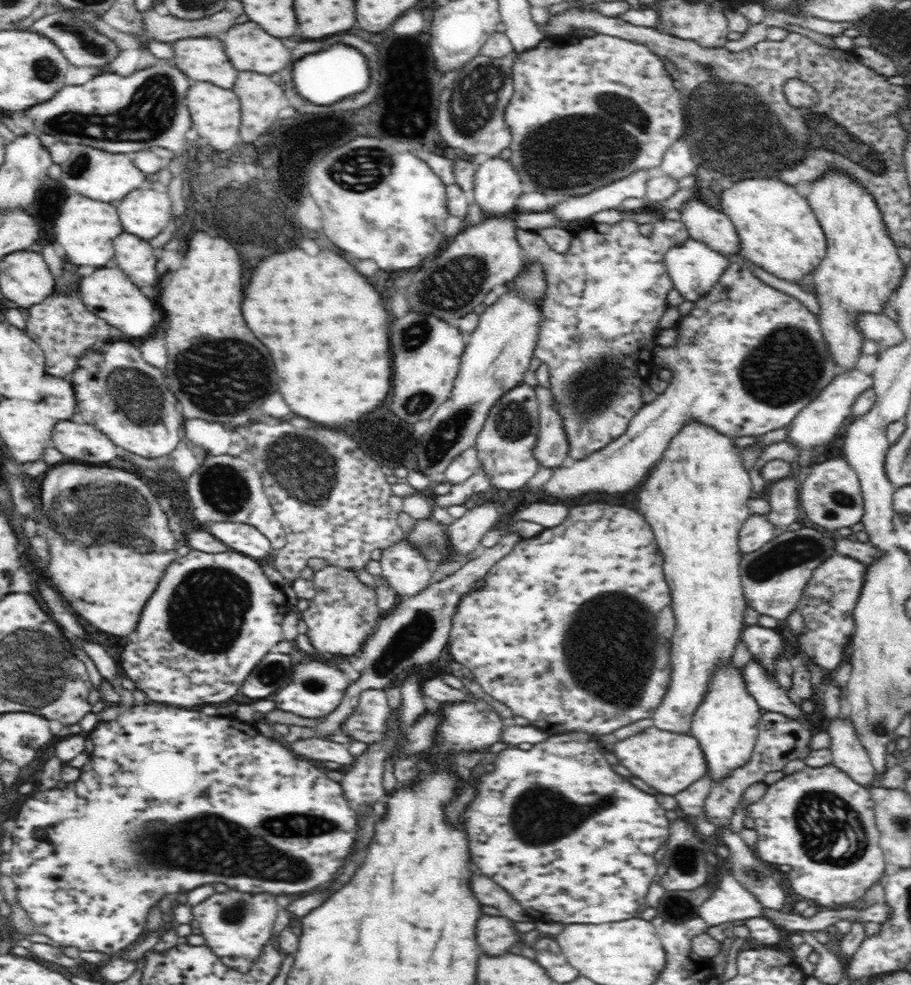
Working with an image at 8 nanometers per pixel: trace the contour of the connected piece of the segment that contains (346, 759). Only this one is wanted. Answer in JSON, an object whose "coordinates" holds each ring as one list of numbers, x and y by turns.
{"coordinates":[[306,738,306,740,296,740,290,744,290,750,296,756,304,756,308,760,320,760,322,762,338,762,340,765,352,764,355,758,348,753,348,745,321,740,320,738]]}

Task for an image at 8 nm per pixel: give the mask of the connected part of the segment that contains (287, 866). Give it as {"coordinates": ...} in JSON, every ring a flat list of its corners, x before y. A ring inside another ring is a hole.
{"coordinates":[[144,704,144,706,134,706,134,708,124,710,112,722,100,722,90,732,90,738,94,742,94,750,88,762,80,768,78,782,70,782,66,788,54,788,54,790,36,788,29,796,26,796,24,804,16,813,16,820,14,820,16,827,9,832,13,841,9,851,13,872,9,878,16,886,17,902,20,903,21,910,24,910,25,914,32,919,36,932,48,936,49,939,64,947,73,946,79,951,100,952,116,957,144,932,146,916,150,908,156,906,166,894,188,892,204,884,222,882,234,890,252,892,252,894,270,892,274,895,286,895,310,892,316,886,322,886,334,878,336,866,332,864,332,856,346,858,352,850,352,844,356,840,358,820,356,820,356,810,344,798,341,783,328,778,324,772,312,766,312,762,298,760,280,742,262,736,258,730,254,730,246,722,220,718,220,716,208,716,196,710,186,710,186,708,176,708,176,706],[204,814,220,814,216,818,228,826,214,828,216,818,204,816],[36,830,44,830,46,838,38,840,34,836],[204,830,240,830,240,832,204,832],[222,878,254,878,254,880,222,880]]}

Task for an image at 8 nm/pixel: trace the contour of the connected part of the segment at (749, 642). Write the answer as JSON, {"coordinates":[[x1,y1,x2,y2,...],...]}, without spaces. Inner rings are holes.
{"coordinates":[[759,625,743,628,741,641,750,651,753,662,760,660,768,670,774,670,774,656,784,650,784,638,780,632]]}

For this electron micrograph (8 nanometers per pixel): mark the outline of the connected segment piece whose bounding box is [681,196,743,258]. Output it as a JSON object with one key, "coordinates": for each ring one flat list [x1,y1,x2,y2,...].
{"coordinates":[[694,196,681,205,681,221,692,239,706,243,712,250,731,254,733,258,743,258,739,254,739,238,734,223,723,212,707,206]]}

